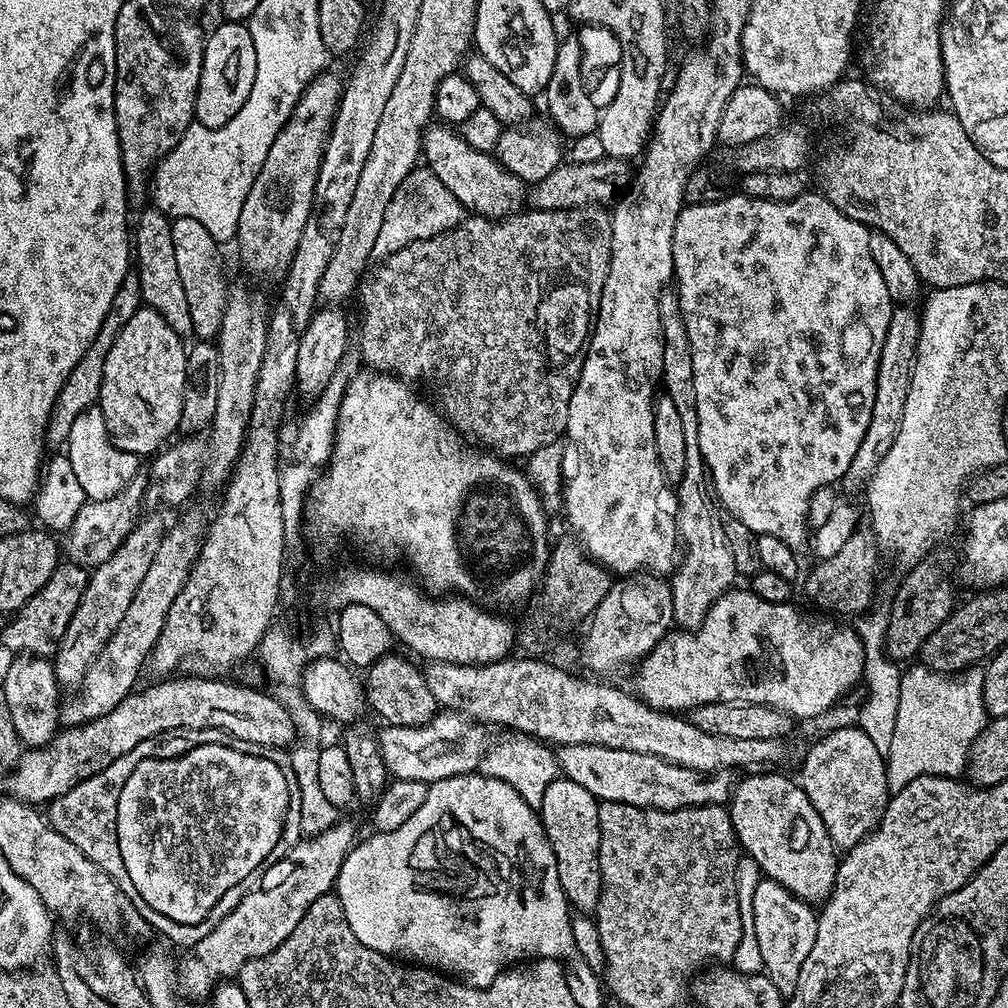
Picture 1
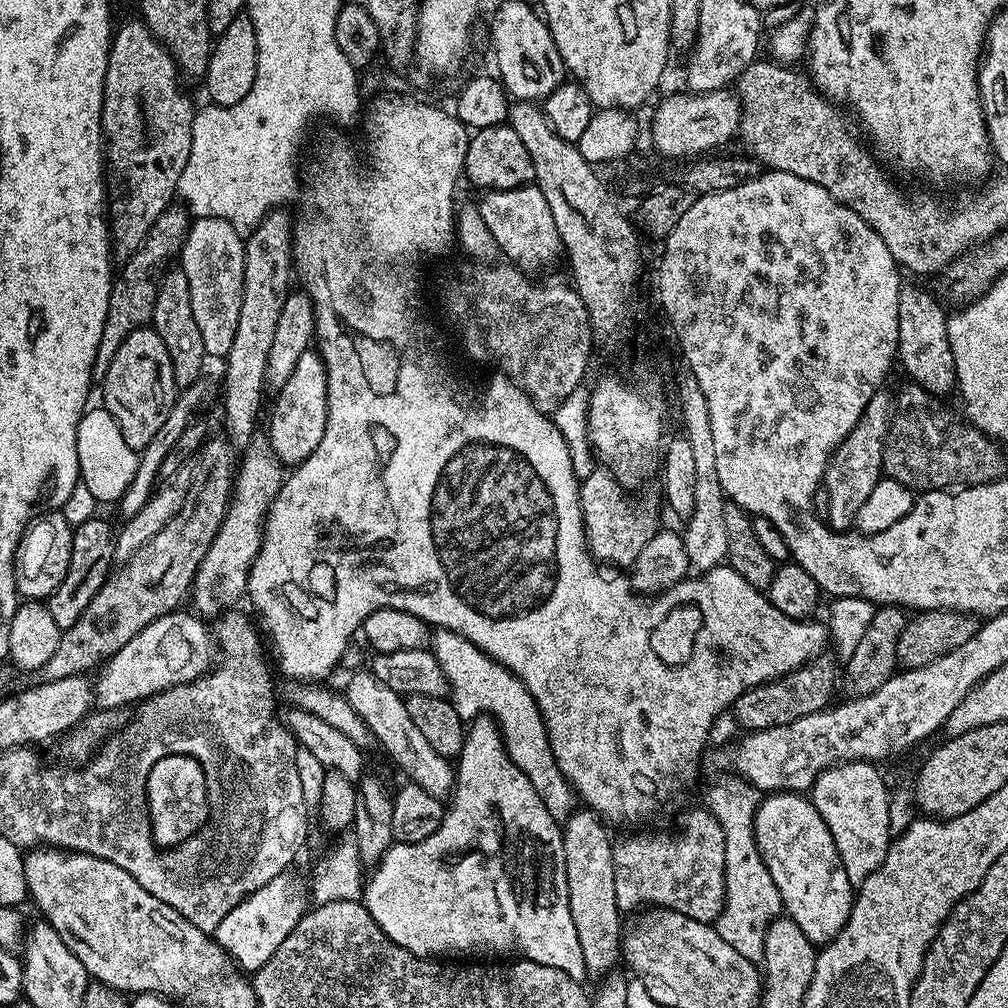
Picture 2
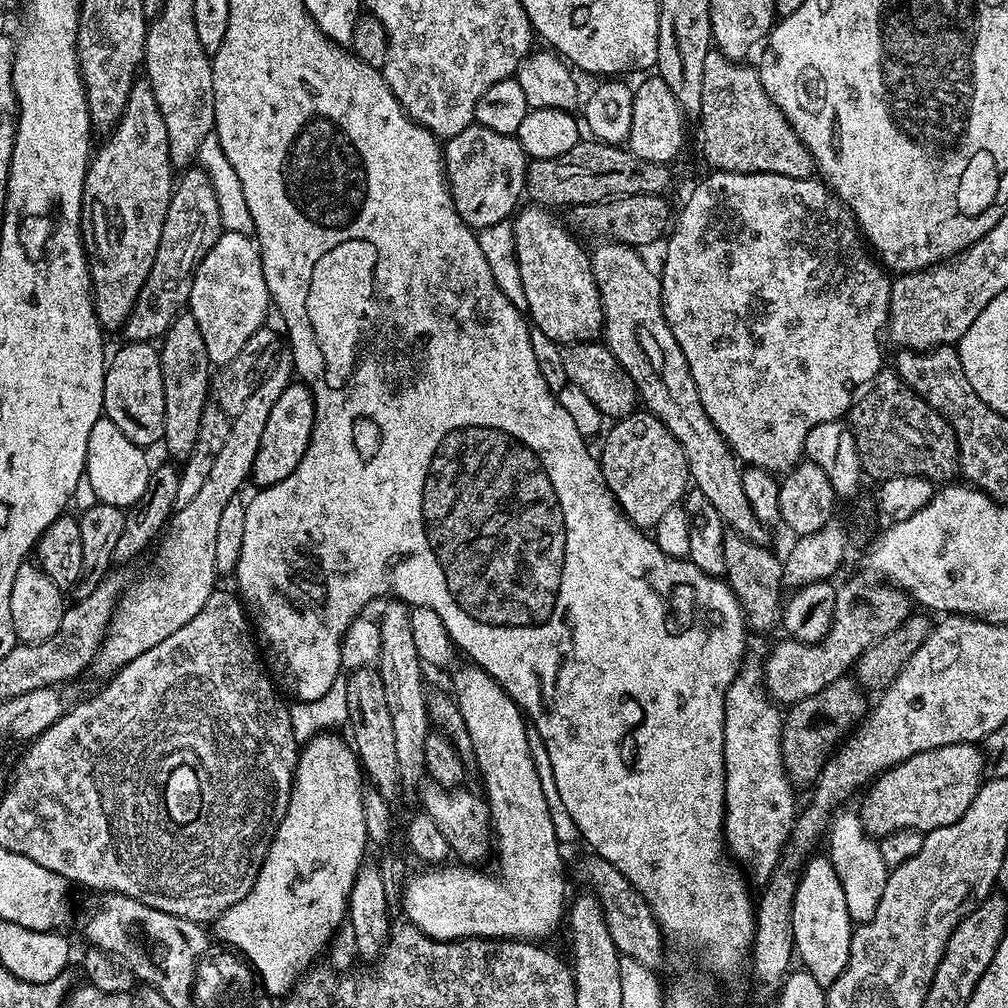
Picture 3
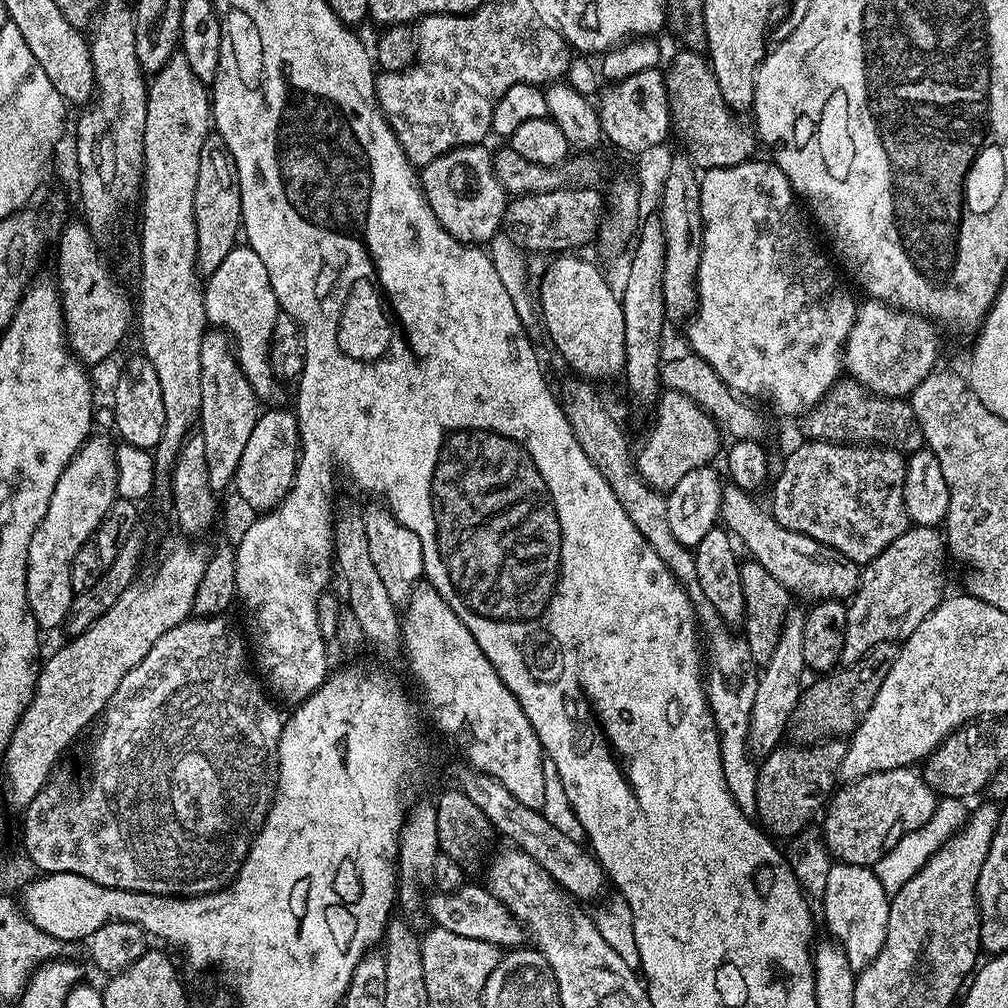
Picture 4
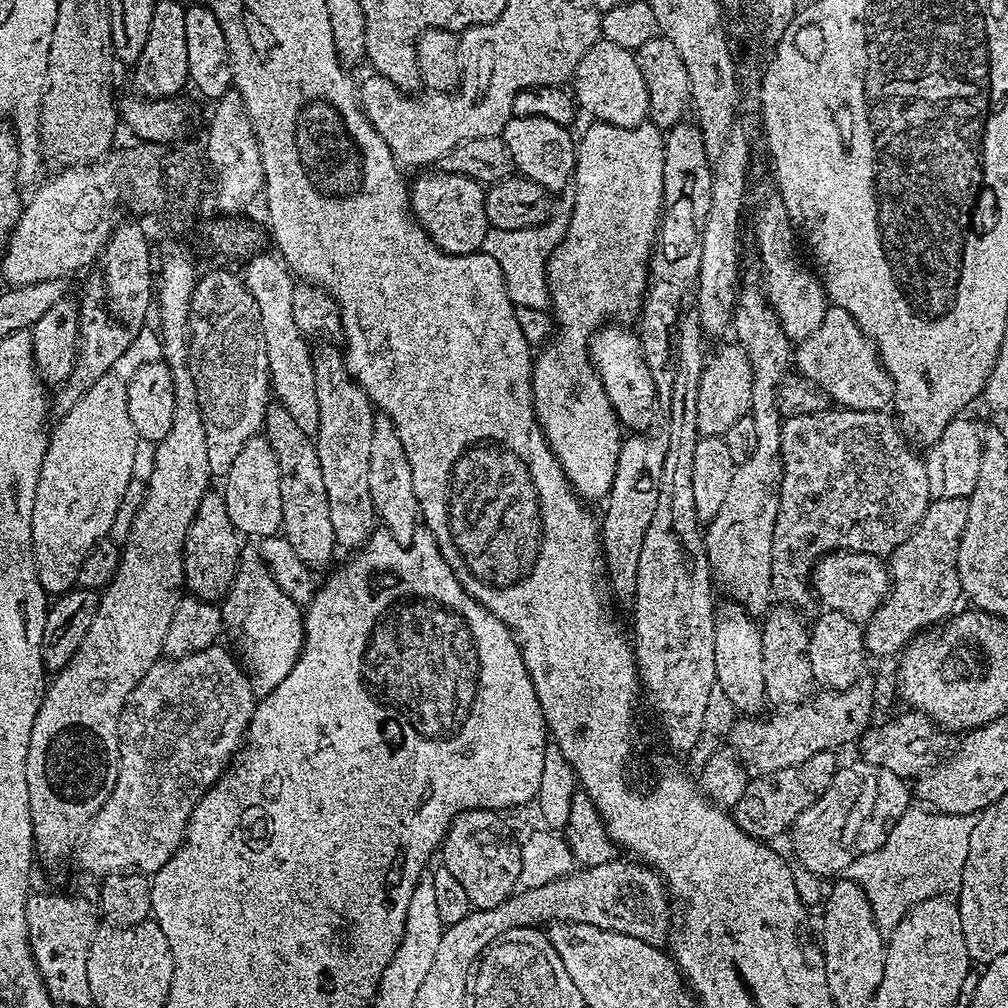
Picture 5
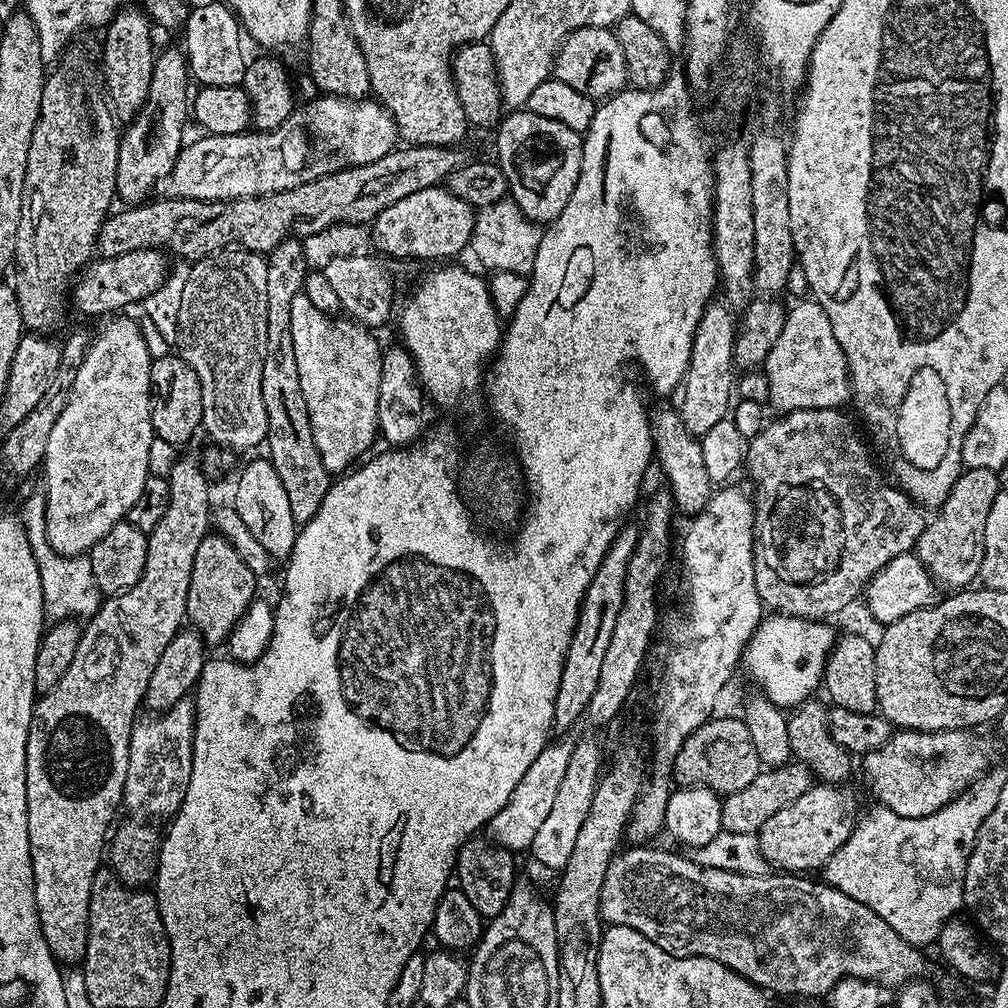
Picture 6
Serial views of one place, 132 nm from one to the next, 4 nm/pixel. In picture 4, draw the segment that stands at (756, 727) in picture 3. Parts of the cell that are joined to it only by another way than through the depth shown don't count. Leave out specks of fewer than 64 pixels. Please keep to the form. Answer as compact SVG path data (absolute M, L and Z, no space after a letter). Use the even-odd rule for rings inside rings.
M692 592L692 608L696 611L696 619L703 635L706 637L706 691L708 705L720 735L720 752L724 756L724 763L729 769L736 771L726 775L726 786L747 816L755 817L756 795L758 794L758 778L754 764L744 757L749 751L748 731L750 730L750 710L754 710L754 694L758 690L760 673L754 657L750 654L750 646L743 635L736 636L733 629L714 610L710 598L702 592Z

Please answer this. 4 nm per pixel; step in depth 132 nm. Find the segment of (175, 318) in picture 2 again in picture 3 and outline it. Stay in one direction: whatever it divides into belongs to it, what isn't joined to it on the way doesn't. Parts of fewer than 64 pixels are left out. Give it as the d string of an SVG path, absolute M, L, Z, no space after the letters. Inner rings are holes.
M184 310L177 316L164 333L158 351L164 395L162 448L173 456L173 461L183 462L198 442L198 426L202 422L204 409L210 404L210 365L206 354L206 342L202 342L202 330L198 330L198 322L193 318L191 311Z

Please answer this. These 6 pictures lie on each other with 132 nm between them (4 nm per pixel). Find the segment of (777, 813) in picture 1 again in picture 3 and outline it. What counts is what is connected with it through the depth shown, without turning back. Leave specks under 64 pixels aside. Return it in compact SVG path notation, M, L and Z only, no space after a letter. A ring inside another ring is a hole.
M816 854L805 864L798 882L798 894L794 894L794 942L795 955L802 963L803 971L814 974L814 982L818 982L825 990L830 987L846 970L846 962L850 962L850 942L854 931L854 922L850 918L850 910L846 910L846 894L842 891L842 882L838 882L838 874L827 855Z

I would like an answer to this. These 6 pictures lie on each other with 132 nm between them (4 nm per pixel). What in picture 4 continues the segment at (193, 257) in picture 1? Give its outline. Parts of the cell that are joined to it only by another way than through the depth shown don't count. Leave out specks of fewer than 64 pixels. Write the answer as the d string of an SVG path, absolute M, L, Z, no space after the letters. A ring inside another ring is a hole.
M237 246L222 258L222 266L207 277L204 289L204 305L209 325L223 330L230 337L236 354L236 363L246 374L261 401L265 405L280 406L285 403L281 381L272 372L272 363L268 351L272 345L272 331L276 317L282 309L274 298L274 290L270 286L270 274L266 274L266 266L262 266L262 258L254 254L247 246Z

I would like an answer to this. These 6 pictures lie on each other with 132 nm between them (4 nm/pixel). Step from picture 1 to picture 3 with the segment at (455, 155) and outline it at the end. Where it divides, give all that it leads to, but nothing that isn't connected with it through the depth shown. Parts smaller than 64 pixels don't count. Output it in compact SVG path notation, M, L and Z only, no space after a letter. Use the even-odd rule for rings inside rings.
M521 207L511 223L531 323L560 346L595 341L604 331L604 311L589 253L565 225L564 229L548 213L551 211L547 207L527 207Z

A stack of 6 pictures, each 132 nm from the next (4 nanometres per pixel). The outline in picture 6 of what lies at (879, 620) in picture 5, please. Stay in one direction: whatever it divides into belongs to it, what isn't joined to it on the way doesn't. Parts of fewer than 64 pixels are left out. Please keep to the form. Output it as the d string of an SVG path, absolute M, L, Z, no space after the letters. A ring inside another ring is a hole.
M964 468L954 486L948 492L946 502L940 505L936 516L927 521L918 538L914 549L916 557L926 566L933 580L944 584L948 590L964 590L979 577L982 566L982 554L986 542L986 518L990 515L990 506L994 506L994 498L1002 491L1001 477L994 470L978 470L977 468Z

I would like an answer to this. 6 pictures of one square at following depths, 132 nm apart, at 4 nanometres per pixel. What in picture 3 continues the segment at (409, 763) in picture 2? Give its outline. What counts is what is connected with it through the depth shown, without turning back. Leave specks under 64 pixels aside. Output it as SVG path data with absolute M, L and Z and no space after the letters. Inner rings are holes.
M425 779L419 785L418 791L422 800L422 811L434 818L438 830L442 830L446 838L451 855L457 861L476 866L479 865L479 860L487 858L488 851L491 853L494 848L494 836L490 831L492 815L488 810L488 801L483 795L475 796L474 793L467 792L464 786L455 790L443 788L430 779Z

